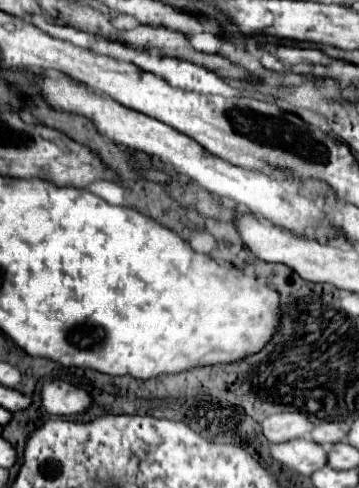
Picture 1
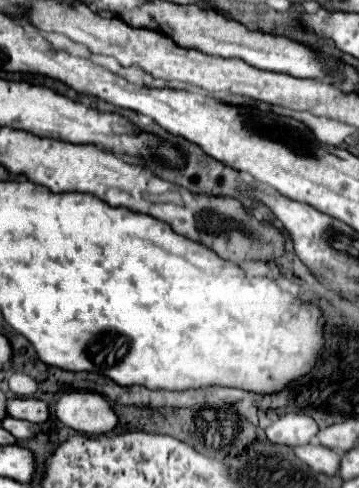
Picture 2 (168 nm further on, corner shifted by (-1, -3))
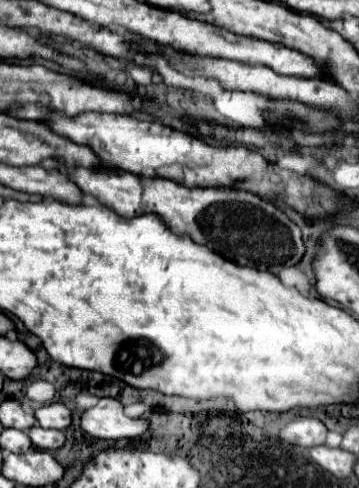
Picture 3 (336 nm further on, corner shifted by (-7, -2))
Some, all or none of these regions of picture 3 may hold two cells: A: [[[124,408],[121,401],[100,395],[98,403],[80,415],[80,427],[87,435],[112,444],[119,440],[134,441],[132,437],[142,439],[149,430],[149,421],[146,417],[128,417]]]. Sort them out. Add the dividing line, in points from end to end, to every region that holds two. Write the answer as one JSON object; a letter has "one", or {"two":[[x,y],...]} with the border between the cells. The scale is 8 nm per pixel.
{"A":"one"}

